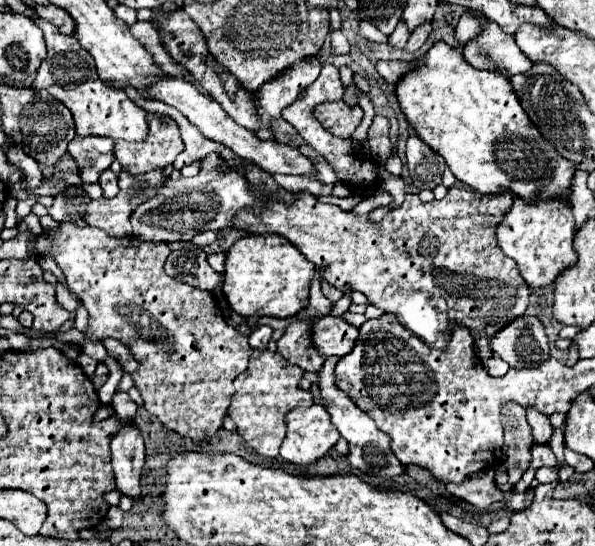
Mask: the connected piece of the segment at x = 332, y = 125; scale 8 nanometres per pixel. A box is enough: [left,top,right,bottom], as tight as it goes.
[314,100,362,138]

